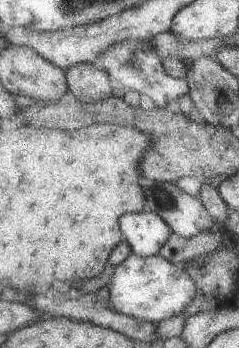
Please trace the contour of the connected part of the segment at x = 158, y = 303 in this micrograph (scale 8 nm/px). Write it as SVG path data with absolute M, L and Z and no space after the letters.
M132 252L121 264L110 272L108 291L111 306L120 313L158 324L165 319L181 315L183 309L195 298L195 281L184 266L171 263L159 253L140 257Z

